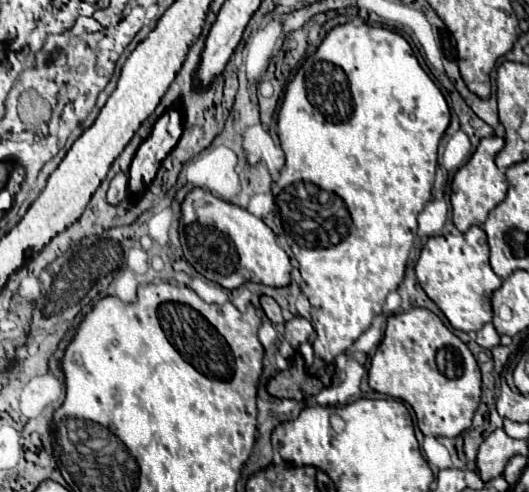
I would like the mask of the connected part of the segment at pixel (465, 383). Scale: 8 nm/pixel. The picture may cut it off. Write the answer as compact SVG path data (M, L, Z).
M410 308L406 312L396 312L388 318L384 338L370 362L368 368L368 384L372 390L400 398L410 404L418 416L418 428L424 436L460 436L464 430L472 426L472 416L480 404L480 370L476 358L468 350L468 346L452 334L444 322L426 308Z

